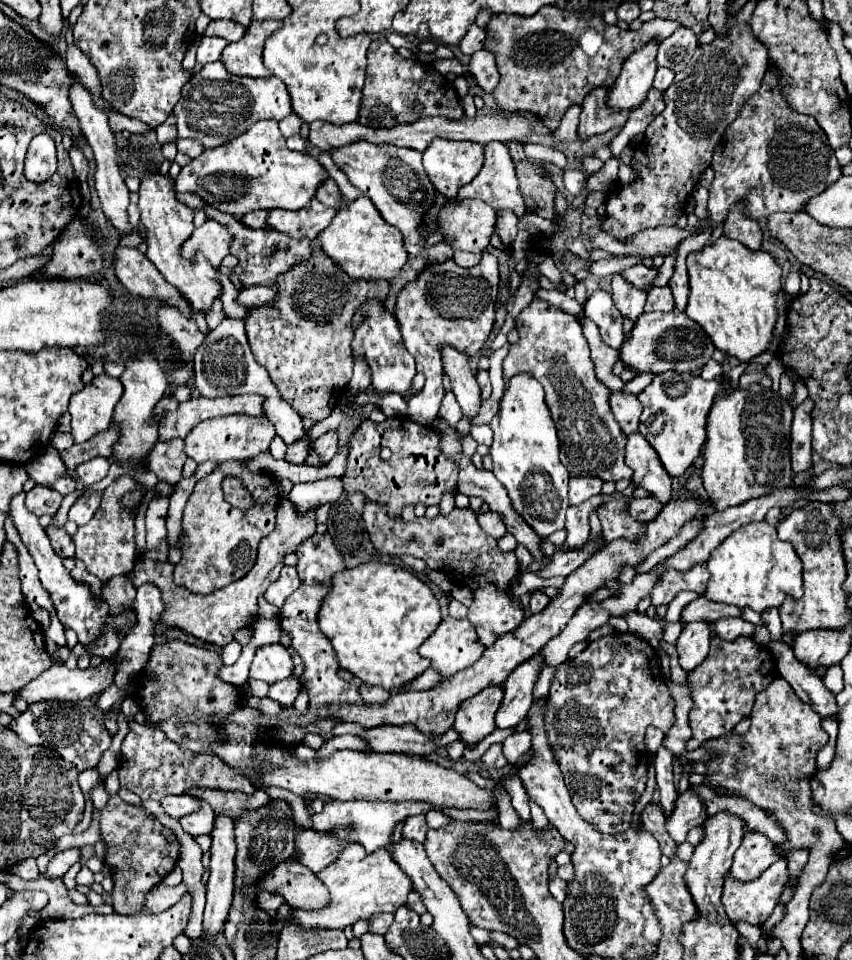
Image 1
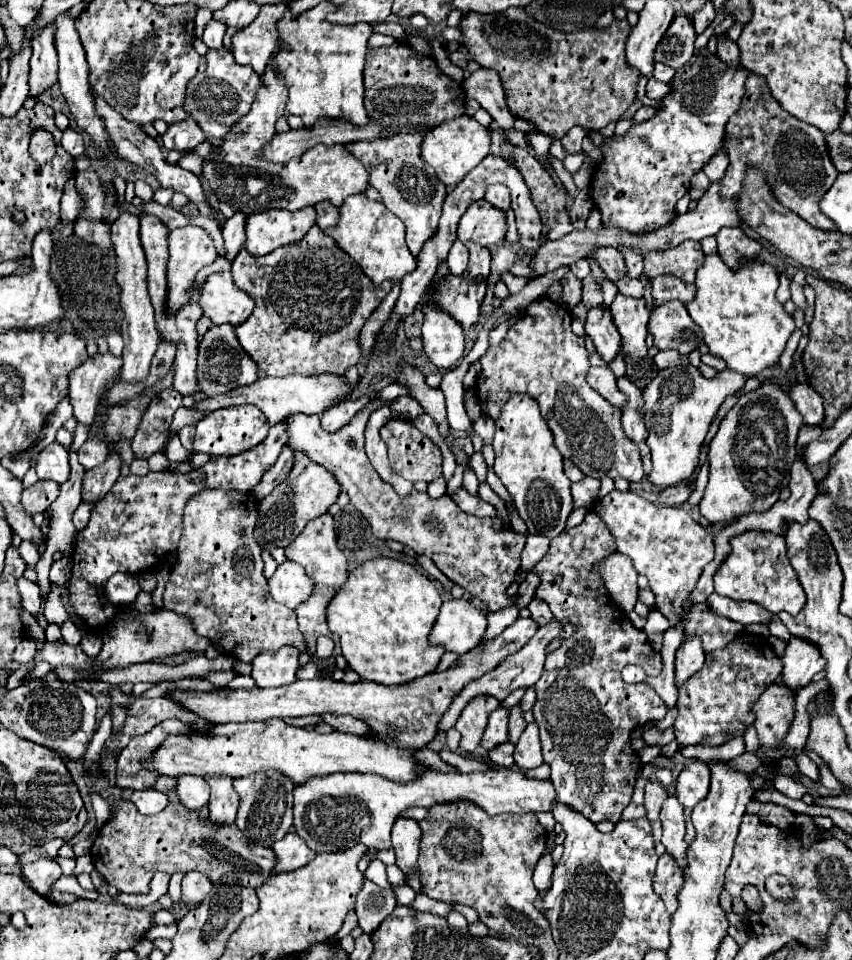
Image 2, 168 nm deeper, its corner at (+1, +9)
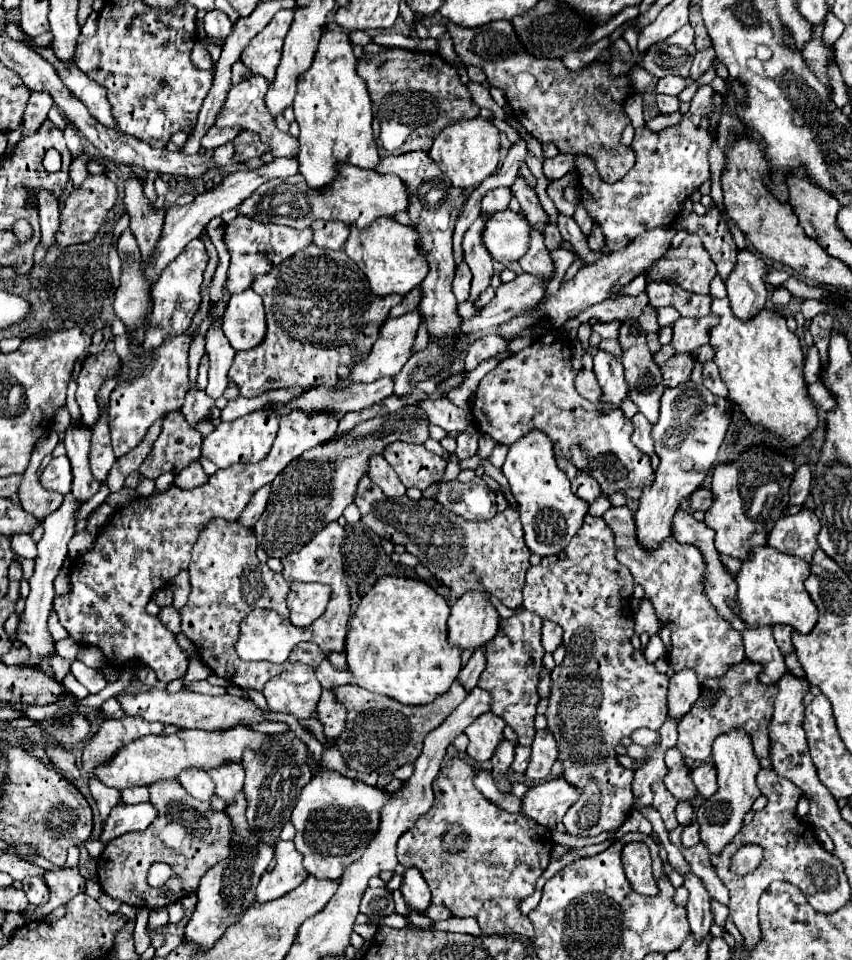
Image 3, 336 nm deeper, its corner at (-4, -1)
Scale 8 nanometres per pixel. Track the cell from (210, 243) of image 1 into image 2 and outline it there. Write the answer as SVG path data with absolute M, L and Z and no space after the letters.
M183 226L169 232L169 260L167 260L167 282L169 282L169 298L165 300L167 312L175 314L181 306L189 304L189 290L195 284L195 274L211 264L217 258L217 250L213 246L211 236L199 226Z

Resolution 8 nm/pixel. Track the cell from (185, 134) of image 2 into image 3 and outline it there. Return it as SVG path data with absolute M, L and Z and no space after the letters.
M210 128L206 134L204 134L204 138L202 138L202 148L206 148L206 150L212 150L212 148L216 148L216 146L222 146L222 144L226 144L226 142L232 142L234 140L234 136L238 136L240 132L238 132L238 128Z

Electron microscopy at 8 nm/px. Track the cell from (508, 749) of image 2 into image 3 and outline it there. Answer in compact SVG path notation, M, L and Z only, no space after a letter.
M516 746L516 754L514 754L514 762L512 762L512 770L516 774L524 774L526 766L528 766L528 758L530 758L530 748L528 746Z

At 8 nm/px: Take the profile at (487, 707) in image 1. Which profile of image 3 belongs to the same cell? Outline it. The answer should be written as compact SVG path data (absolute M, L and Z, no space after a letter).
M486 712L482 716L478 716L466 730L464 734L470 738L468 750L466 754L476 760L476 762L484 762L490 760L498 742L504 738L502 730L504 730L504 720L500 716L494 716L494 712Z

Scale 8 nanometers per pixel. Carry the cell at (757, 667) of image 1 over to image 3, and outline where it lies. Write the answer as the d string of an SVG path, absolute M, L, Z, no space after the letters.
M742 660L732 664L724 676L710 678L702 684L702 696L696 700L692 710L680 718L678 724L678 744L676 748L680 754L690 762L706 762L712 752L712 742L716 736L726 734L734 728L748 732L752 738L756 758L766 758L770 752L768 740L768 726L772 720L772 698L778 692L776 684L762 686L762 664Z

